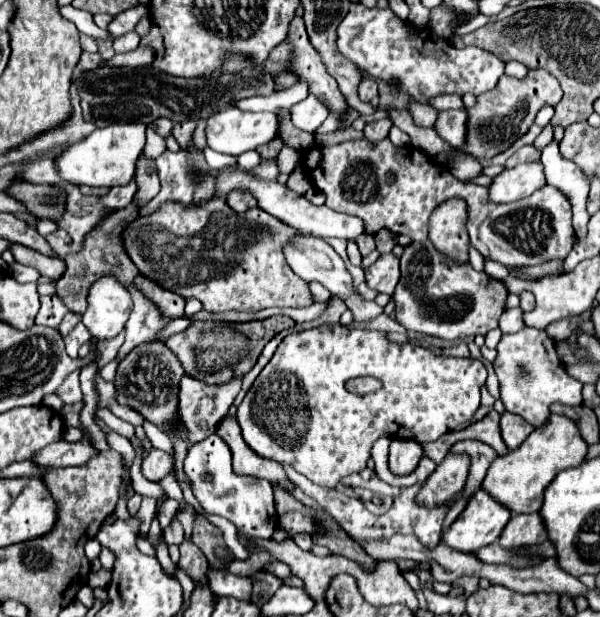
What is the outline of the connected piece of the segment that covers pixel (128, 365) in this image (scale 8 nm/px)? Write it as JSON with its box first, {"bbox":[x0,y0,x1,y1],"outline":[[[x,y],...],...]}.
{"bbox":[114,342,188,478],"outline":[[[146,342],[142,346],[136,346],[118,366],[114,386],[118,392],[118,402],[132,406],[138,410],[146,420],[154,422],[162,432],[166,432],[172,442],[174,442],[174,460],[176,460],[176,476],[186,478],[182,470],[184,456],[188,452],[188,440],[182,424],[178,422],[176,416],[176,406],[178,406],[178,382],[184,376],[182,364],[178,358],[162,344],[162,342]]]}

